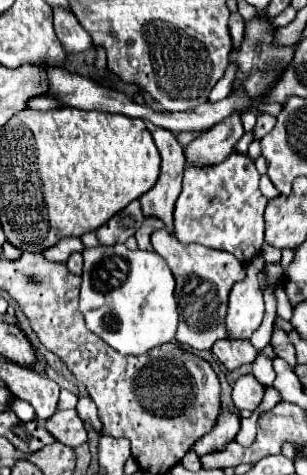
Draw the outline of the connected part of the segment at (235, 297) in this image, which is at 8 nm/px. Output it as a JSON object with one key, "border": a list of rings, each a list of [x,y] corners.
{"border":[[[258,255],[248,263],[248,275],[244,281],[236,283],[230,291],[226,327],[230,339],[250,339],[250,335],[260,327],[264,317],[262,289],[258,283],[258,273],[264,267],[264,257]]]}

